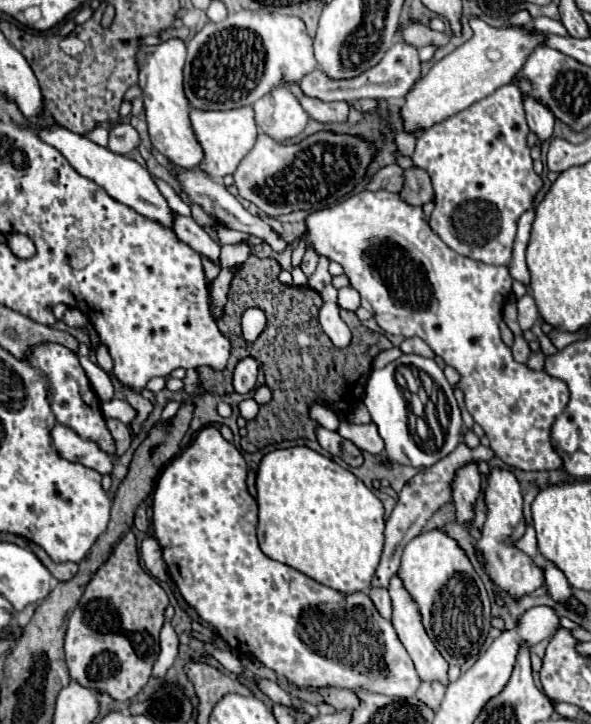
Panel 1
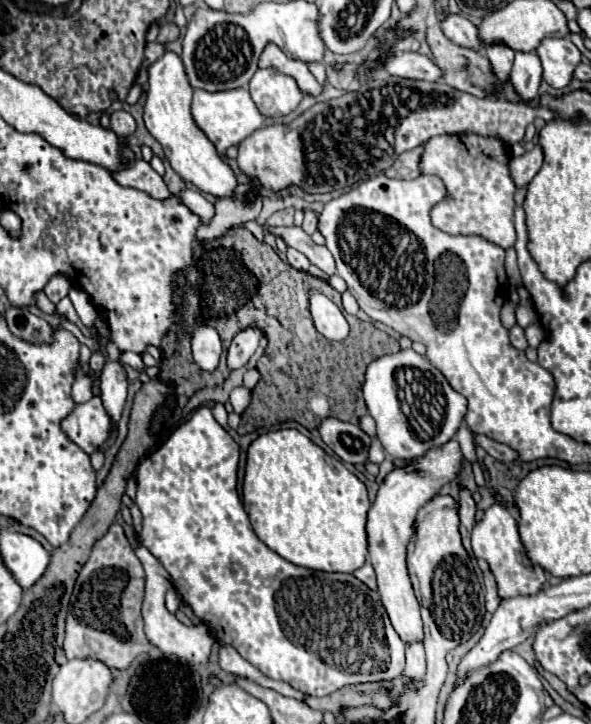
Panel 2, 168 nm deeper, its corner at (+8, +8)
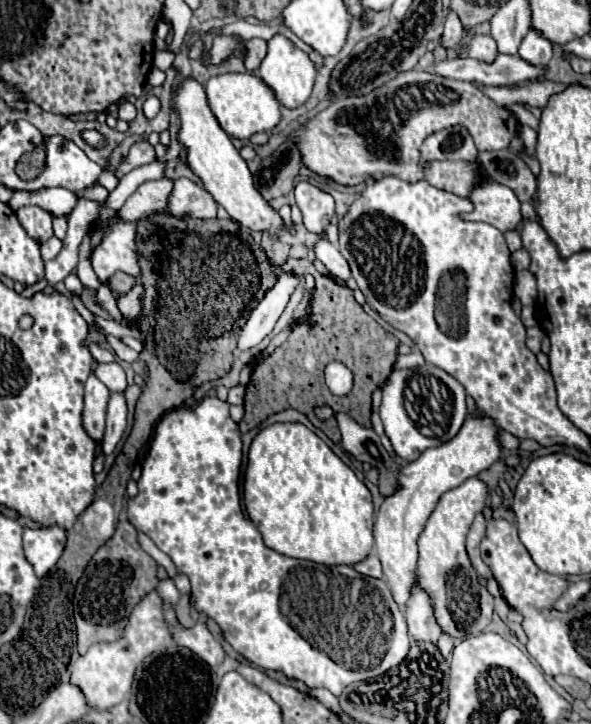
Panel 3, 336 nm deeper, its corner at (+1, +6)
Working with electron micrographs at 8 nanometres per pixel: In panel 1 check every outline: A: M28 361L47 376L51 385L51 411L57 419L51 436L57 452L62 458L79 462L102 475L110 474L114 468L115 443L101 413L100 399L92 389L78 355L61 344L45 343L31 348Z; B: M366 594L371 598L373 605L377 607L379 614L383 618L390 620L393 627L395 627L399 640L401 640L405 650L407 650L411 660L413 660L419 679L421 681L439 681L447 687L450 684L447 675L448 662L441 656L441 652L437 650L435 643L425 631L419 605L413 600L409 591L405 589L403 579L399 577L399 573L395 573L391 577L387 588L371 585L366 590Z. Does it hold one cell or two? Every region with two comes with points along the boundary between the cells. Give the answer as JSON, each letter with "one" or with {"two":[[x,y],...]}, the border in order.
{"A":{"two":[[57,423],[60,422],[68,425],[83,437],[93,439],[111,455]]},"B":{"two":[[387,588],[391,603],[391,620]]}}

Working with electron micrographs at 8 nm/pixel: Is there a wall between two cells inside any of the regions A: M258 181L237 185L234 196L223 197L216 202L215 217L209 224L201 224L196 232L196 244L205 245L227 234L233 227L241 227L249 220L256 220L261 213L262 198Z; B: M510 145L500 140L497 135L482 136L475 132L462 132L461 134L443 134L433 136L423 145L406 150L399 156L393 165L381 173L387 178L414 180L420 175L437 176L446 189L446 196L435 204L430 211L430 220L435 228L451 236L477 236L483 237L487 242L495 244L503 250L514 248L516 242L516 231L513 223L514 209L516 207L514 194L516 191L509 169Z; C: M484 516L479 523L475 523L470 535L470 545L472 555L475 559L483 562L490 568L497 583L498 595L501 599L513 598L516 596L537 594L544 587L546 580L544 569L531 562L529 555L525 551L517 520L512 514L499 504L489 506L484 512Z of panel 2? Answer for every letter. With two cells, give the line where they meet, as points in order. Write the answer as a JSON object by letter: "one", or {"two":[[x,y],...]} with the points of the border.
{"A":"one","B":{"two":[[422,145],[422,152],[417,162],[420,174]]},"C":"one"}

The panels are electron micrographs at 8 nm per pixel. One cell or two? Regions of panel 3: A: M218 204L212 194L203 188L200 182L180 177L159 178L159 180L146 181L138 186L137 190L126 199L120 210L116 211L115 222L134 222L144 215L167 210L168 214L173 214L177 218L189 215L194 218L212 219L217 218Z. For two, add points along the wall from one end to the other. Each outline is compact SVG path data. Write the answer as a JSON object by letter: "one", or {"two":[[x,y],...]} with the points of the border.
{"A":{"two":[[175,179],[170,194],[166,209]]}}

